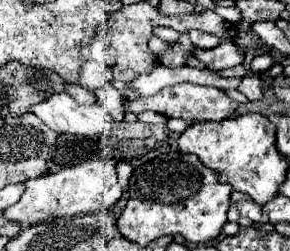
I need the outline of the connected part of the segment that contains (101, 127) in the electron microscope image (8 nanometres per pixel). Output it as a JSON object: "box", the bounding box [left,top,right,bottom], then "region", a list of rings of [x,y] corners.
{"box":[31,93,113,137],"region":[[[55,93],[55,97],[37,103],[31,111],[55,133],[93,137],[109,133],[113,125],[111,115],[101,105],[79,105],[67,93]]]}

